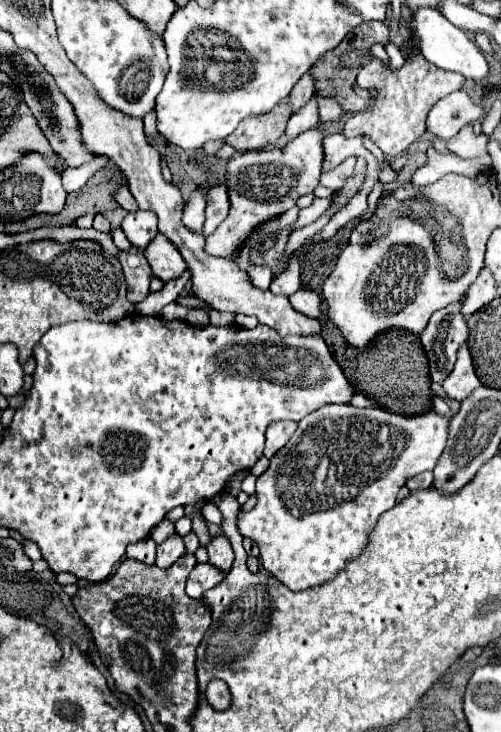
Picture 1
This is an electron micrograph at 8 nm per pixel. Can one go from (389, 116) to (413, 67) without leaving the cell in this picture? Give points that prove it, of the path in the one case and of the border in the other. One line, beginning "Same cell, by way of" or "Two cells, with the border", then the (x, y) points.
Same cell, by way of (407, 110)

